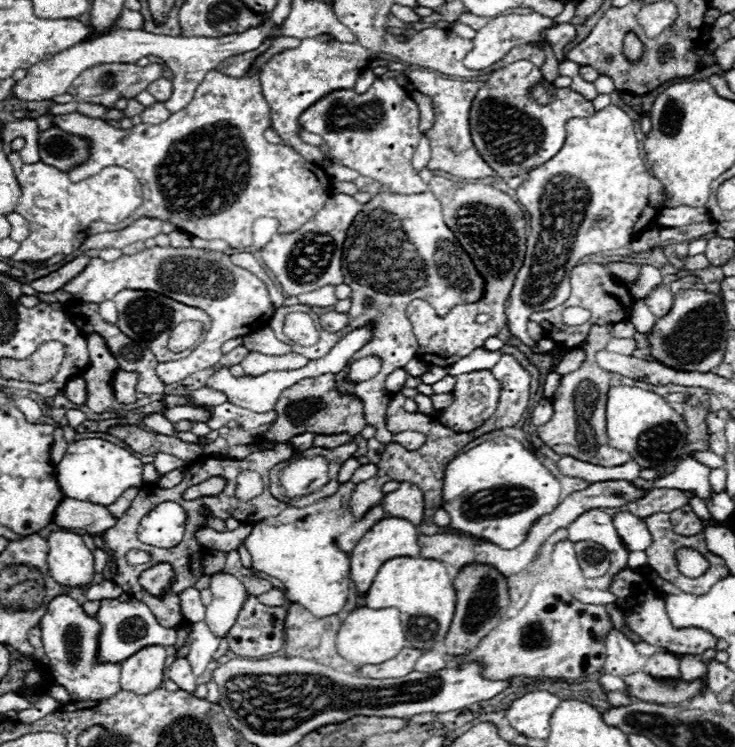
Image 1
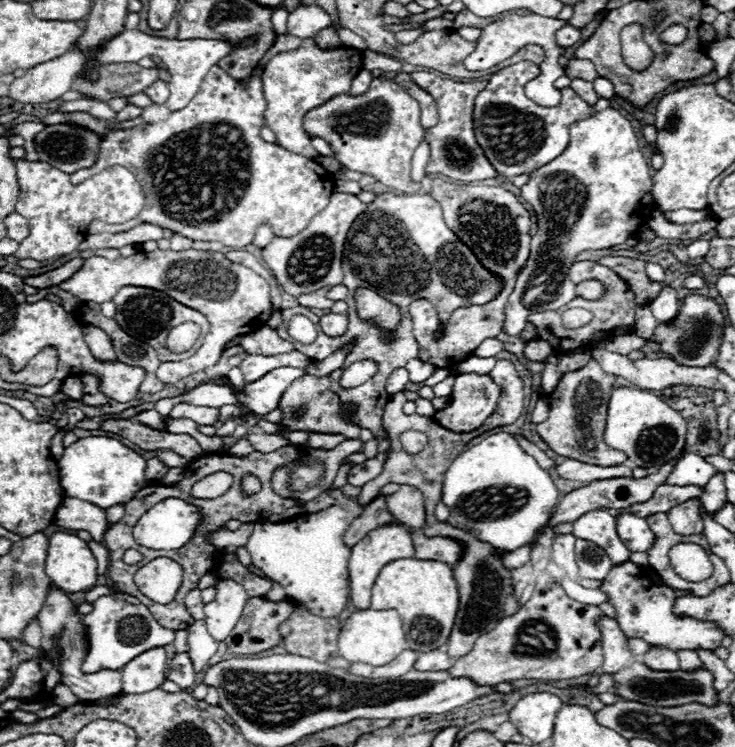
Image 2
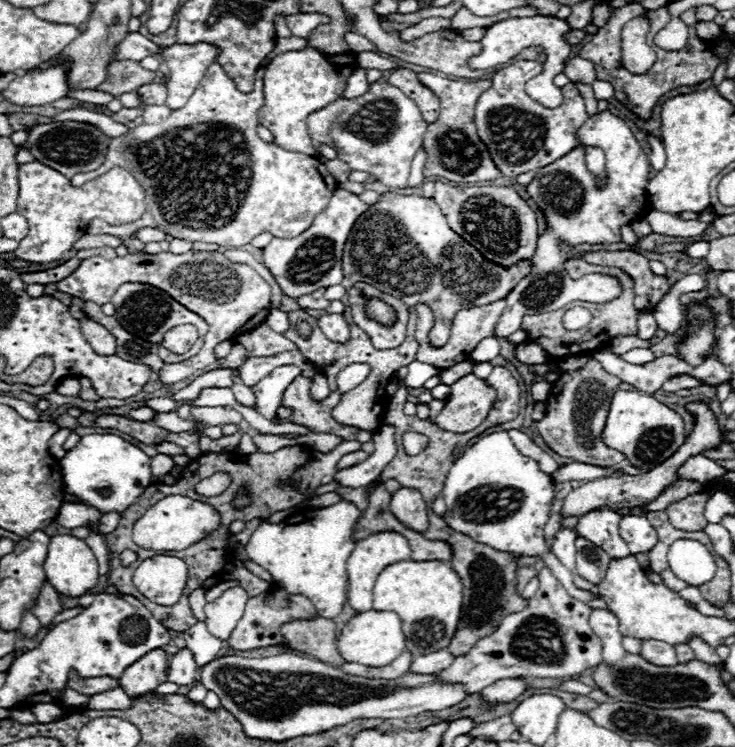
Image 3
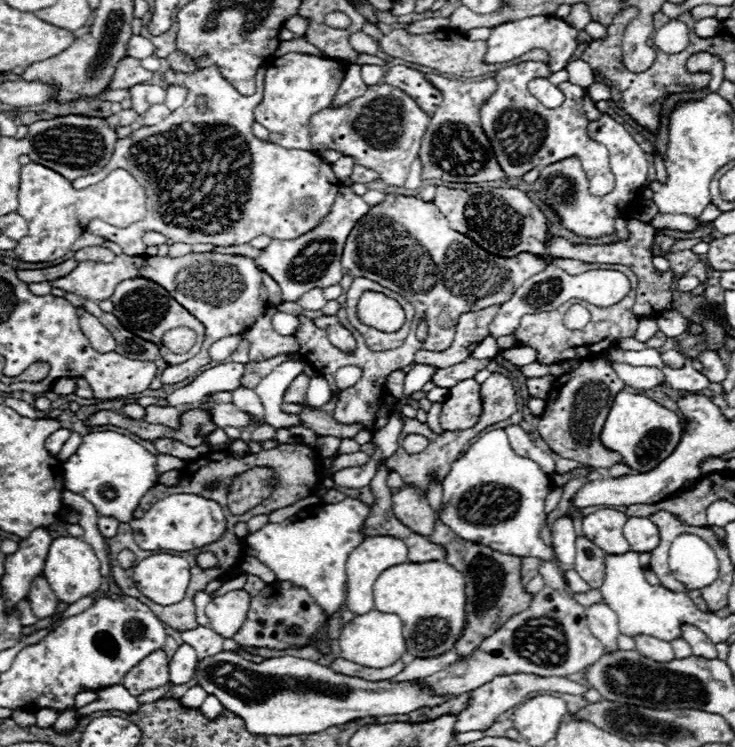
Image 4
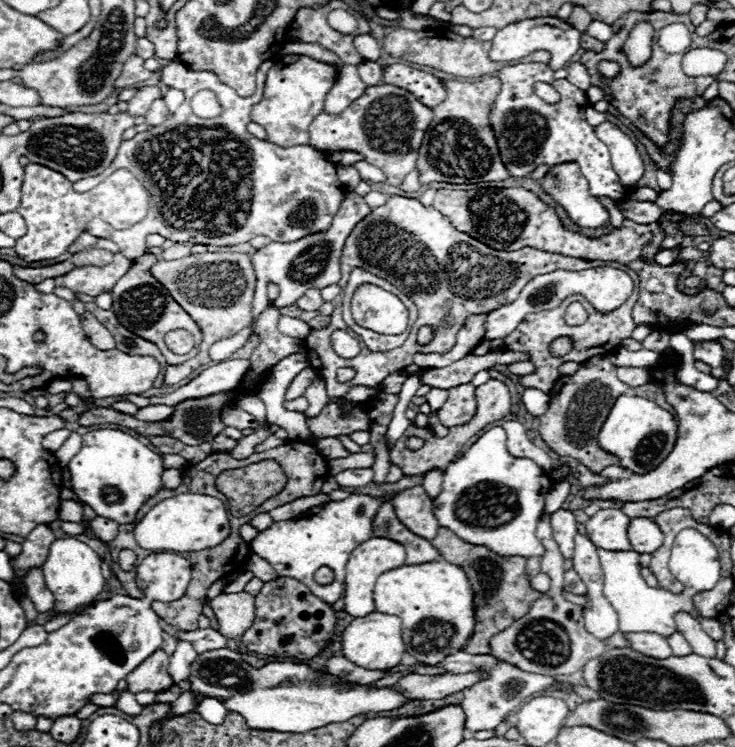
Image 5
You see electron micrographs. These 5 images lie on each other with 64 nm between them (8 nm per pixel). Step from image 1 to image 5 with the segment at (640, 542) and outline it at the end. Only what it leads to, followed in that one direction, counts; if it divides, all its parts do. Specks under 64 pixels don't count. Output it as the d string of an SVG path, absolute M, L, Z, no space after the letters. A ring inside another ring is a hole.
M632 518L628 524L628 540L634 552L652 554L652 550L658 550L662 546L664 534L650 518Z

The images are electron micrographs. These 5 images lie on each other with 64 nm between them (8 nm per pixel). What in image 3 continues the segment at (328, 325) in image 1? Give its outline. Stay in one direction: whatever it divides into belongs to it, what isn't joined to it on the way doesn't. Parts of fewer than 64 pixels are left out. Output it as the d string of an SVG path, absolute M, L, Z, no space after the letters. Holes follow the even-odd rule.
M324 314L318 318L318 326L334 342L346 342L348 340L350 330L348 330L348 324L346 324L342 314Z

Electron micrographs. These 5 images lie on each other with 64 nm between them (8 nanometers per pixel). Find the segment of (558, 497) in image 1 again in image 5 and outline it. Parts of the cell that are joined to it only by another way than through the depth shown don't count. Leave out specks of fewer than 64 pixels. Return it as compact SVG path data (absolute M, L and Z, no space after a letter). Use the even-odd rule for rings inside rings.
M504 428L488 430L480 440L476 440L466 454L452 462L444 474L442 494L434 502L434 514L440 526L452 530L464 542L486 546L500 556L542 556L546 550L536 538L536 526L544 514L544 496L552 488L550 476L530 458L514 458L506 448Z

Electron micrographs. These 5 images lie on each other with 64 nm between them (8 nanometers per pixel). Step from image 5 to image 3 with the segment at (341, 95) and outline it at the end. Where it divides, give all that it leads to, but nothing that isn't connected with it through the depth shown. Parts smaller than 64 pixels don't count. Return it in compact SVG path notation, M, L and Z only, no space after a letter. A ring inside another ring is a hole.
M356 68L356 74L352 74L352 78L348 80L348 86L342 94L342 98L358 98L362 94L368 92L368 78L366 78L366 70L364 68Z

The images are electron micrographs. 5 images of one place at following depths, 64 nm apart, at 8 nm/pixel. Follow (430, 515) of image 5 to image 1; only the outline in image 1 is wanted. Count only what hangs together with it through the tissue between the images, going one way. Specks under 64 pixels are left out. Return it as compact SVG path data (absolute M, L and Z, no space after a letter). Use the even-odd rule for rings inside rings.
M400 482L398 490L384 494L382 508L386 514L392 514L396 518L408 518L416 522L416 526L422 522L424 516L424 498L418 486L410 482Z

